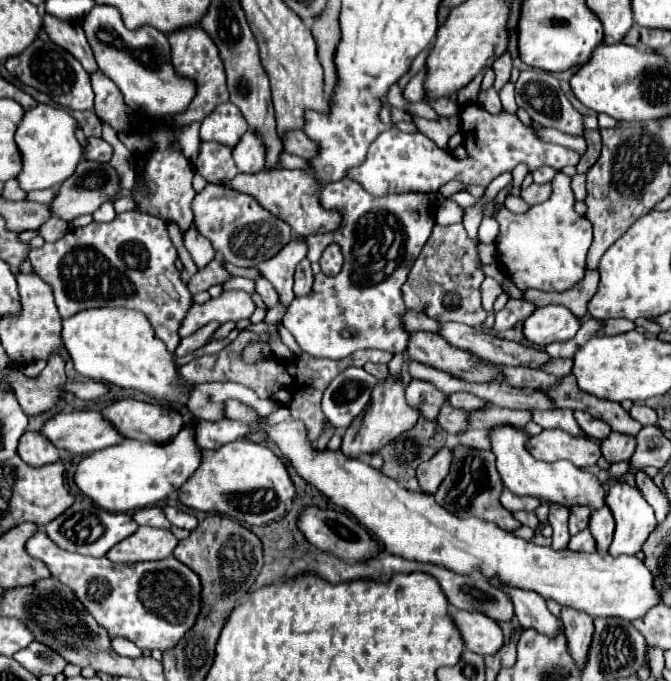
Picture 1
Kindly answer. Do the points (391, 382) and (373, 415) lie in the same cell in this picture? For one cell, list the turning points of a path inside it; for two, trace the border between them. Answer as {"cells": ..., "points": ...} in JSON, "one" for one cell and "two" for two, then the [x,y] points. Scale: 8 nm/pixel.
{"cells":"one","points":[[383,411]]}

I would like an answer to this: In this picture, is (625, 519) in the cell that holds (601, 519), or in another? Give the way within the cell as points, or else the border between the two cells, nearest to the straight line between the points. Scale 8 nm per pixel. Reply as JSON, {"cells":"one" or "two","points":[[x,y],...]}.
{"cells":"two","points":[[605,505],[608,506],[608,508],[610,508],[615,520],[614,539],[608,552]]}

